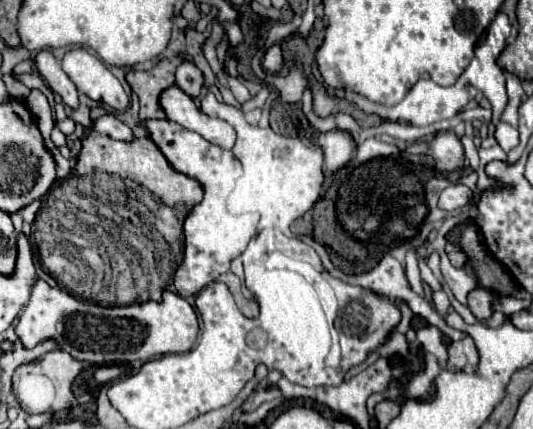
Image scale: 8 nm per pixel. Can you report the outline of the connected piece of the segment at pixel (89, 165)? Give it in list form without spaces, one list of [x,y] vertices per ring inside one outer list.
[[[97,133],[85,135],[81,139],[81,151],[77,155],[73,175],[91,175],[95,171],[115,173],[115,175],[127,177],[131,181],[137,181],[139,185],[143,185],[149,191],[153,191],[155,195],[159,195],[161,201],[167,203],[173,211],[191,213],[195,203],[199,203],[203,199],[203,185],[197,179],[175,171],[169,165],[169,161],[165,159],[165,155],[159,151],[159,147],[149,137],[141,137],[141,139],[133,139],[133,141],[117,141],[107,135],[97,135]]]

